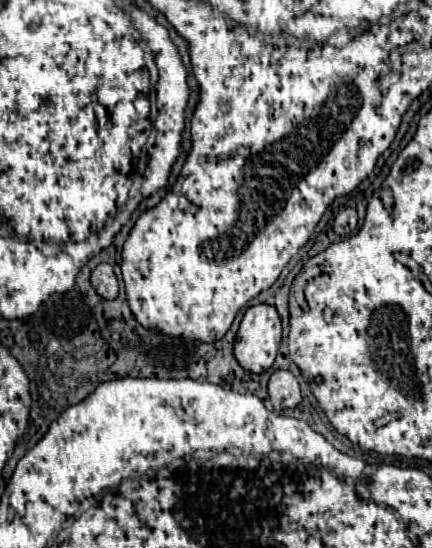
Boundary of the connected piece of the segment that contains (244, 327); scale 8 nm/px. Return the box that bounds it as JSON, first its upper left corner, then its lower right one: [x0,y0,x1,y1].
[234,304,282,374]

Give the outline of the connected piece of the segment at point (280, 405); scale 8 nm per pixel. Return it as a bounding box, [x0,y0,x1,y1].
[268,370,302,412]

